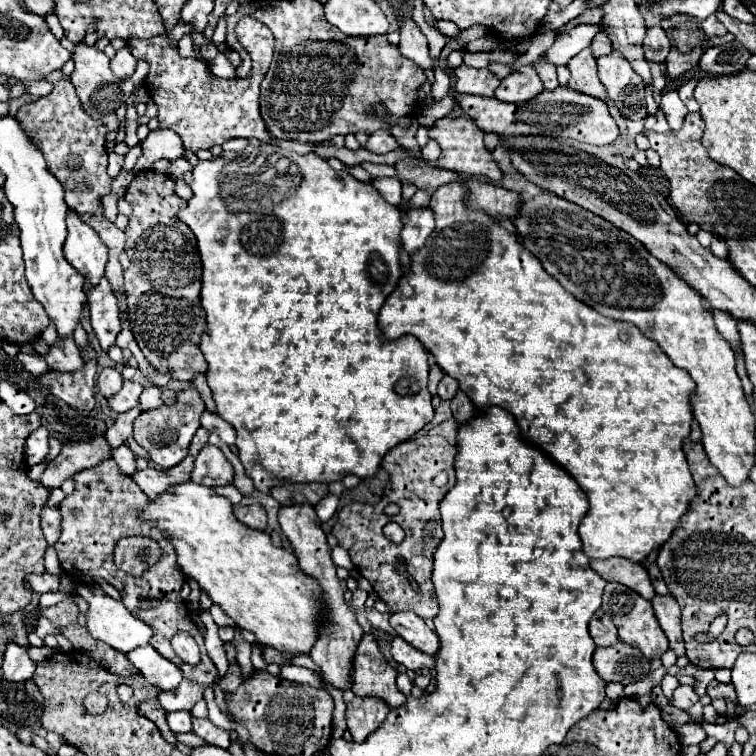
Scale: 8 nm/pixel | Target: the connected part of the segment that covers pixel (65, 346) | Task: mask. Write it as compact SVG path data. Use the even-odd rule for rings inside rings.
M72 337L66 339L56 339L54 345L50 345L50 351L44 355L48 369L58 369L58 371L74 371L82 367L82 357L80 349L76 347Z

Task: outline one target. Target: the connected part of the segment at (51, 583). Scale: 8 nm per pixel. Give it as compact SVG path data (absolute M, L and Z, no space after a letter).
M40 573L40 575L26 575L28 585L32 587L32 591L36 593L48 593L48 591L58 591L60 585L60 577L52 575L52 573Z

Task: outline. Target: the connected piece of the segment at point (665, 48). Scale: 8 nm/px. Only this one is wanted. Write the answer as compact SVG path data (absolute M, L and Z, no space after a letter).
M654 25L646 31L646 37L644 37L644 57L646 61L652 61L652 63L664 63L668 53L670 53L670 39L668 35L664 33L664 29L660 25Z

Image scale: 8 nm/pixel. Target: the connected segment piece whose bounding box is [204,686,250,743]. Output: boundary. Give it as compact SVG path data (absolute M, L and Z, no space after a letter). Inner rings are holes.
M211 686L207 687L207 695L204 695L204 700L206 701L206 705L208 707L208 718L215 726L227 731L236 731L243 742L249 743L248 741L250 736L248 730L243 725L241 726L240 723L232 723L226 715L221 712L215 703L214 692Z

